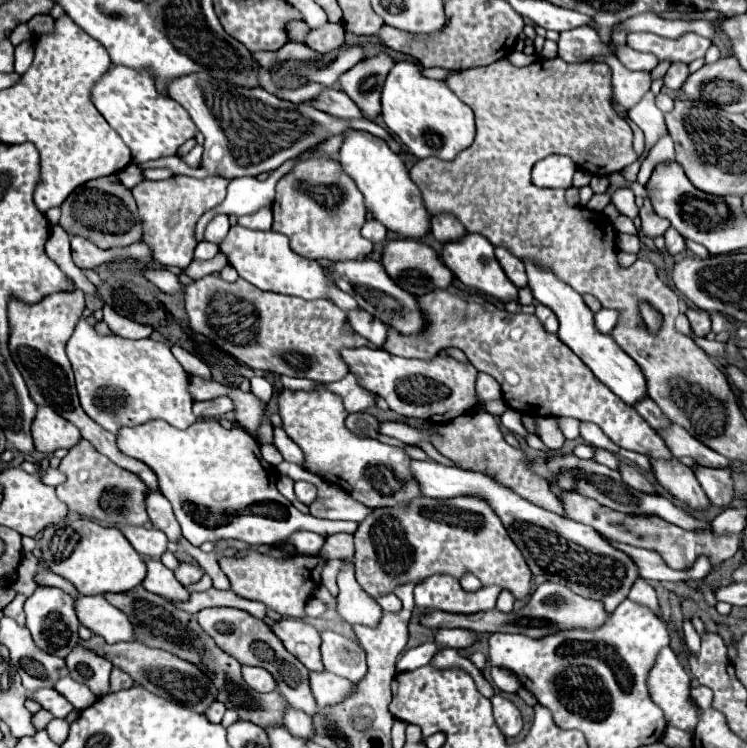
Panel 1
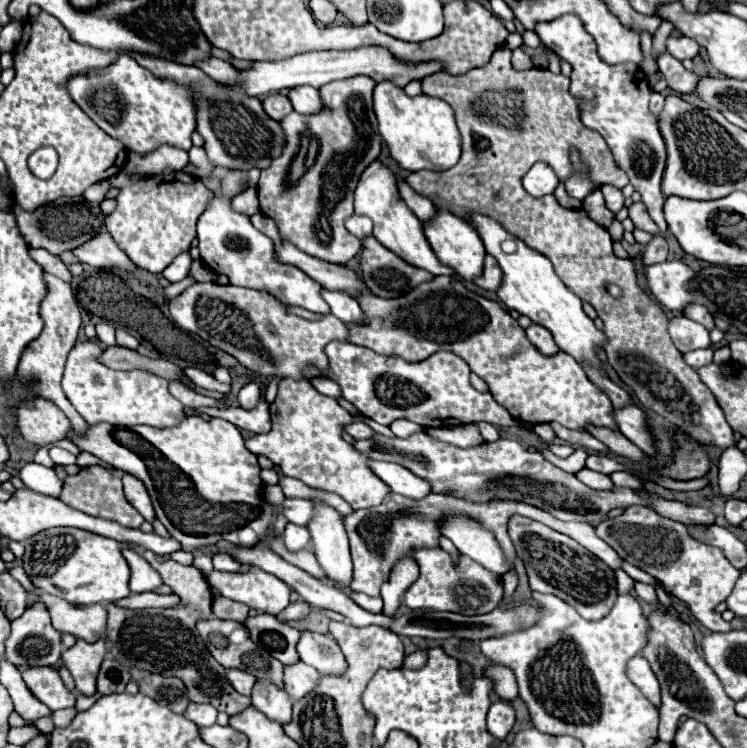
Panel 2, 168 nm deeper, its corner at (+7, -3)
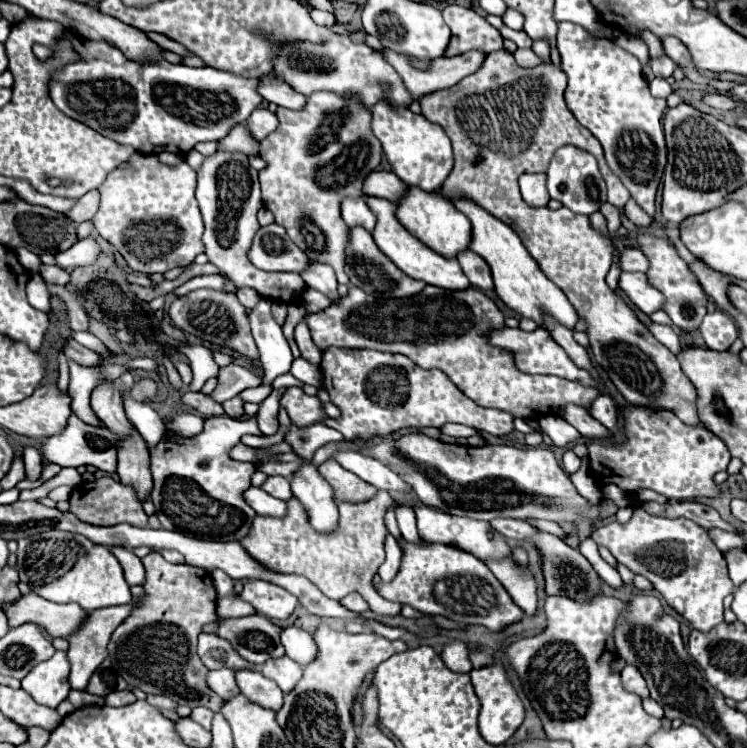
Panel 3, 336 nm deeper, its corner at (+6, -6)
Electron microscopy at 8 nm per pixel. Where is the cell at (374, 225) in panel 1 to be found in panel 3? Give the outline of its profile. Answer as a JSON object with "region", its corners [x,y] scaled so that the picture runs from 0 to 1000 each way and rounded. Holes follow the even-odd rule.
{"region":[[[463,263],[455,271],[455,279],[458,279],[458,293],[463,295],[466,303],[482,301],[490,309],[501,309],[503,287],[501,287],[501,282],[495,282],[495,277],[493,277],[493,271],[490,271],[487,263],[479,263],[479,266]]]}

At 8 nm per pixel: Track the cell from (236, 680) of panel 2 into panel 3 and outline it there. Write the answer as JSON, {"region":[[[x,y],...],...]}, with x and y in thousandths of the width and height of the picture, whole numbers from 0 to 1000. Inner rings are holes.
{"region":[[[292,894],[292,897],[278,897],[278,905],[276,905],[276,913],[278,918],[295,929],[297,934],[308,934],[313,929],[321,926],[319,916],[316,916],[316,908],[313,908],[313,894]]]}

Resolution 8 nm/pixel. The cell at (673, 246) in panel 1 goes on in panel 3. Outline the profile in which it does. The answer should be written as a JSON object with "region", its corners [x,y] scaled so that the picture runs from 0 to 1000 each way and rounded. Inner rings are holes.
{"region":[[[835,333],[830,336],[827,344],[827,354],[833,362],[865,362],[867,360],[867,346],[862,344],[862,338],[857,333]]]}

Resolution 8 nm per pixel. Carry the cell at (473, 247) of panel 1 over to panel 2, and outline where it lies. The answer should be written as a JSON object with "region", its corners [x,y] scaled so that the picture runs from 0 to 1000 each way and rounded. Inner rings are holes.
{"region":[[[588,281],[585,289],[569,299],[569,316],[590,353],[606,358],[609,366],[614,366],[617,372],[628,377],[644,369],[644,358],[647,358],[647,348],[652,337],[649,337],[649,329],[644,326],[644,316],[639,313],[639,307],[631,305],[622,294],[601,286],[598,281]]]}

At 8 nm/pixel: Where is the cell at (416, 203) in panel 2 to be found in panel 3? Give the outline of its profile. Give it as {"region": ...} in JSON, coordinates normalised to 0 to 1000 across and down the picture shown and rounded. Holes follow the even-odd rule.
{"region":[[[498,229],[490,237],[487,245],[487,263],[514,263],[522,266],[525,271],[533,269],[533,263],[538,263],[541,258],[541,245],[522,229]]]}

